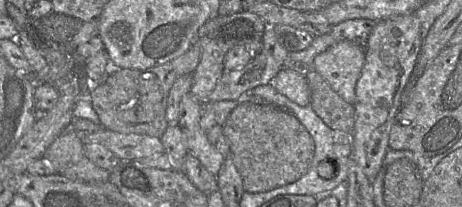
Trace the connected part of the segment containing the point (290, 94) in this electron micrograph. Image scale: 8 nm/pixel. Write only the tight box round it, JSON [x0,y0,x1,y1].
[272,66,311,106]

